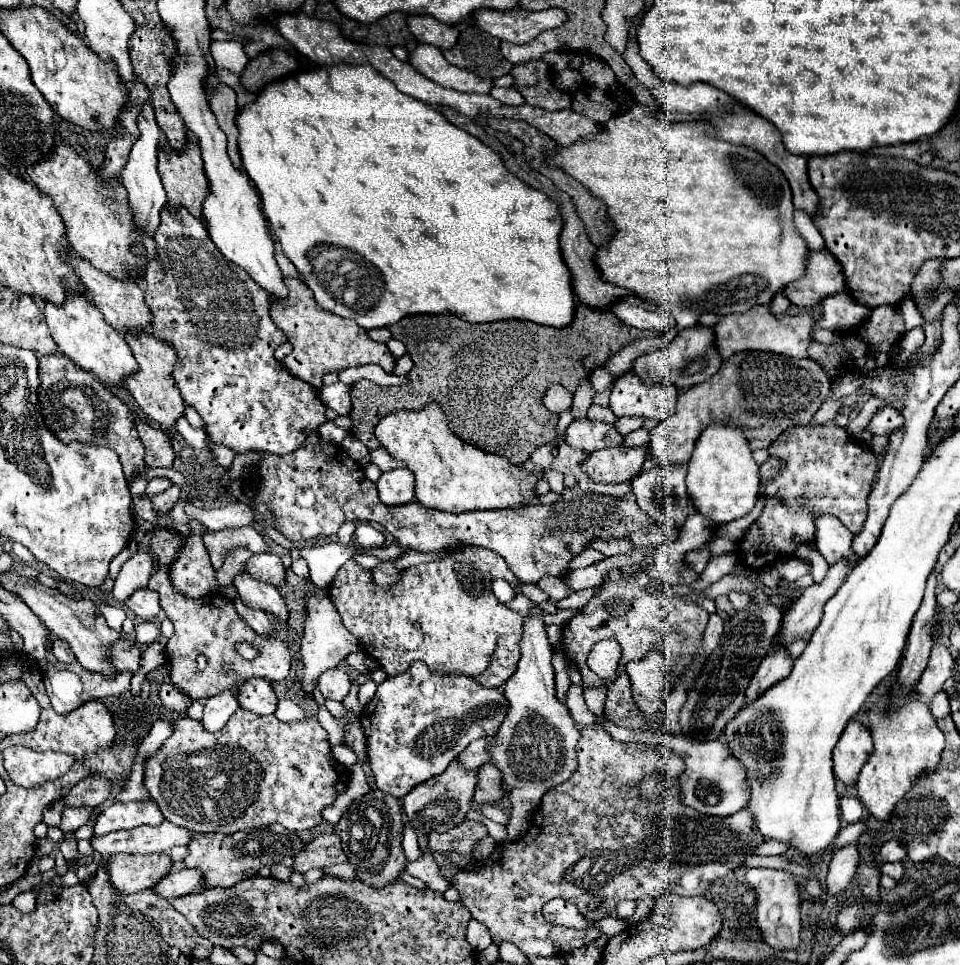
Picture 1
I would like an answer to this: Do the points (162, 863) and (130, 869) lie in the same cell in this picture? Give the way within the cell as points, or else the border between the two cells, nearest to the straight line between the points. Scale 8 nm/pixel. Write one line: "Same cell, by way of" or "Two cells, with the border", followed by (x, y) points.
Same cell, by way of (146, 870)

